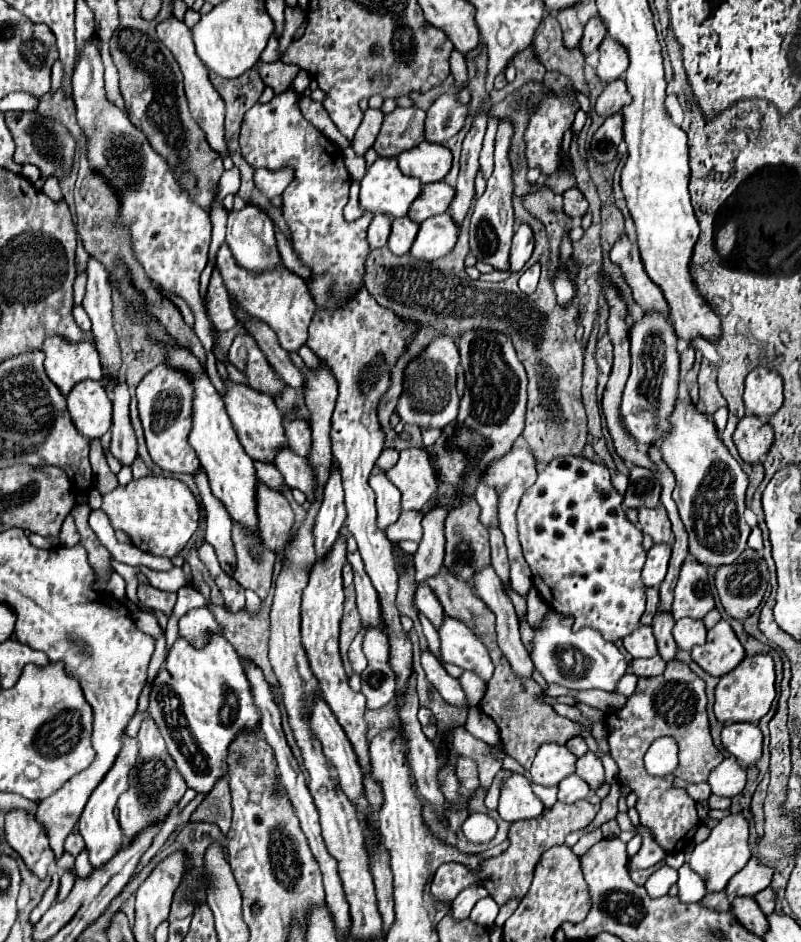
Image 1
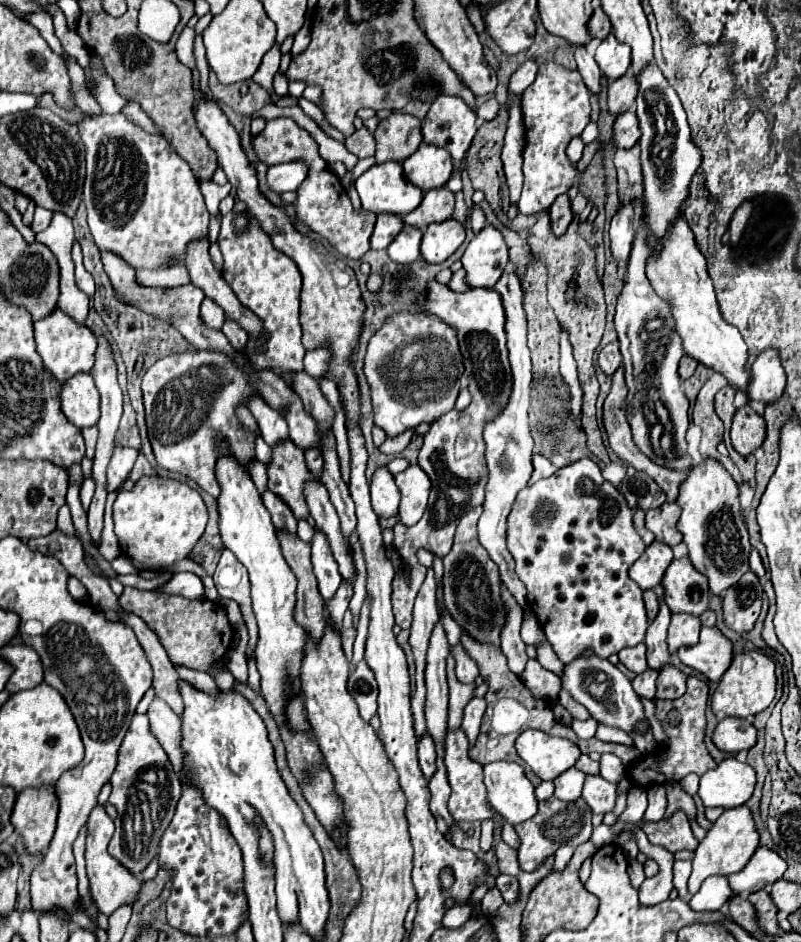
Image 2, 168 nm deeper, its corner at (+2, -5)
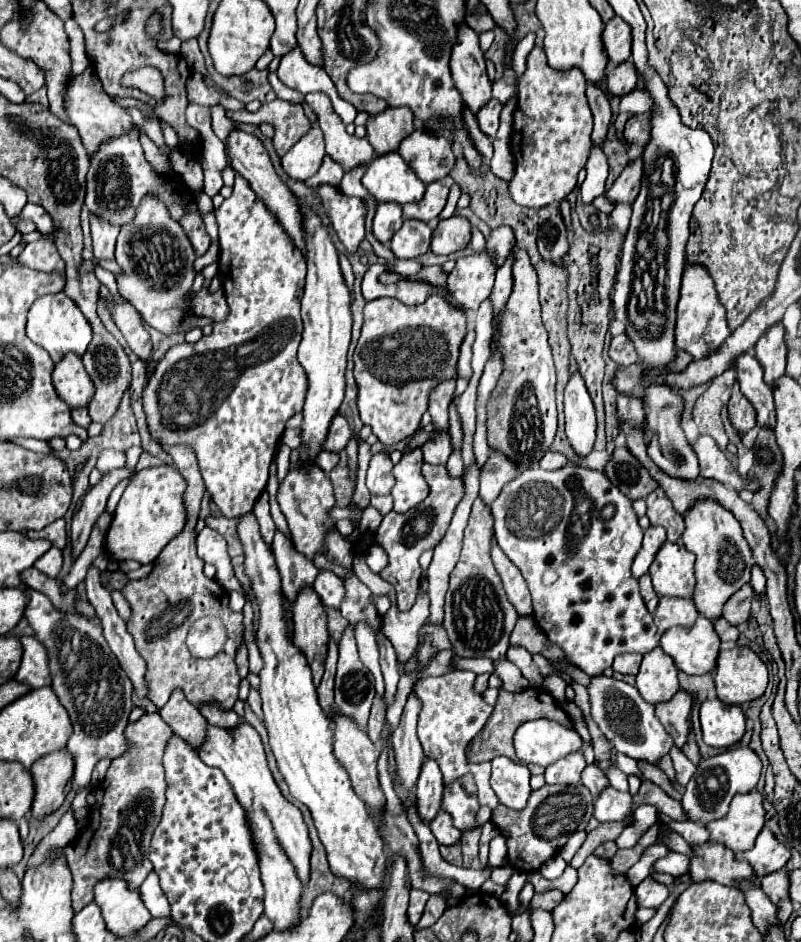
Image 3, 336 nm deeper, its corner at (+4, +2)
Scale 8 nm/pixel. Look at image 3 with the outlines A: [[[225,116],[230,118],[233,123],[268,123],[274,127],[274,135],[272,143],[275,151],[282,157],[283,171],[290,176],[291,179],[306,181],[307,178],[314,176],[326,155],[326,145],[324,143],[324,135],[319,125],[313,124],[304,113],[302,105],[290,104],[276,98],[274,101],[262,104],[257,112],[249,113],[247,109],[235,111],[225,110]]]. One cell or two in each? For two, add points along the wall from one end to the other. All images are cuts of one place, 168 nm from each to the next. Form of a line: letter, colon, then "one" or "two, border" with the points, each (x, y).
A: two, border (313, 124), (297, 141), (281, 156)

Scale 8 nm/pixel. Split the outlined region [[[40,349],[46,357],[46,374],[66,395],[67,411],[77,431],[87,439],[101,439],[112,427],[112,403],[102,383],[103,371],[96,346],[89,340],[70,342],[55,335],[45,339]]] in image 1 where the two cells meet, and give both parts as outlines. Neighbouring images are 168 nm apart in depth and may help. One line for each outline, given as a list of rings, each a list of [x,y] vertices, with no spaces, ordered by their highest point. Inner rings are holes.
[[[55,335],[45,339],[40,349],[46,357],[44,368],[47,376],[63,395],[69,394],[81,380],[102,381],[99,353],[89,340],[70,342]]]
[[[81,380],[66,394],[67,411],[87,439],[103,437],[112,427],[112,403],[102,381]]]

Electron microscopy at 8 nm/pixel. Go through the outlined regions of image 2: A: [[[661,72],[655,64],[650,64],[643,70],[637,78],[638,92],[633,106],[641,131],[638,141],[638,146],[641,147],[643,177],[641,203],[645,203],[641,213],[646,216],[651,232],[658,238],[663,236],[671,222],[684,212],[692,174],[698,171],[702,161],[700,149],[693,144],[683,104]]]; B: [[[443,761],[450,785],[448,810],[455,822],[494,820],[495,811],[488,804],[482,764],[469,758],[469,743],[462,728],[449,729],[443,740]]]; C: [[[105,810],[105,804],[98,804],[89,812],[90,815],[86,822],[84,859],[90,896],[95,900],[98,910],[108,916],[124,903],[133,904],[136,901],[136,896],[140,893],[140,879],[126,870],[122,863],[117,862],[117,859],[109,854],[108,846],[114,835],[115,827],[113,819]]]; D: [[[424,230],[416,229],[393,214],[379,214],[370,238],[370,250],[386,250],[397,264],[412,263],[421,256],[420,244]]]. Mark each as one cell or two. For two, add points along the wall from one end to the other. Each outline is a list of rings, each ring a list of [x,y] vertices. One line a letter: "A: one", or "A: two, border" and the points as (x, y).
A: one
B: one
C: one
D: two, border (404, 223), (395, 236), (386, 249)

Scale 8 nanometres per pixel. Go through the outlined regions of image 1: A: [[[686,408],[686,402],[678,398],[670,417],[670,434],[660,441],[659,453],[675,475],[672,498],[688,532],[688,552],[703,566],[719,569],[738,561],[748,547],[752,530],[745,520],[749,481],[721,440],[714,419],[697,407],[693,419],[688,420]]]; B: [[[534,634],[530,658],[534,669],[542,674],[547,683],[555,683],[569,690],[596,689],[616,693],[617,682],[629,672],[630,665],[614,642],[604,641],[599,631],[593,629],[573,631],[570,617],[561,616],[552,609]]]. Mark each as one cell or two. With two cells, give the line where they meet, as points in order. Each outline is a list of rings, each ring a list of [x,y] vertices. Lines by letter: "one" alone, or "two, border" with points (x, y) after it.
A: one
B: one

